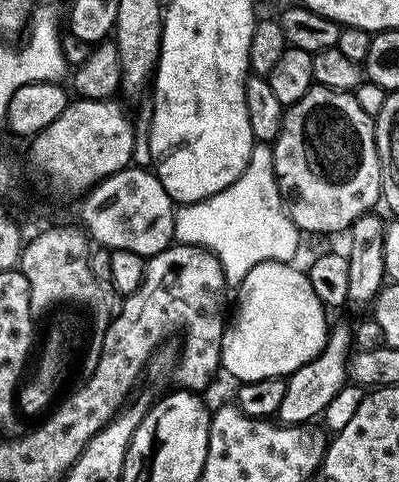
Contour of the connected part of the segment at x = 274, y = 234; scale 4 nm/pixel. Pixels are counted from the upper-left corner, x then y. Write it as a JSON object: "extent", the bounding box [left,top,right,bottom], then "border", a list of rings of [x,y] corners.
{"extent":[174,144,301,284],"border":[[[256,144],[252,148],[252,159],[248,167],[241,172],[238,180],[222,192],[210,196],[201,202],[189,202],[181,205],[174,214],[174,238],[185,246],[200,246],[208,250],[220,262],[224,270],[224,281],[228,284],[239,284],[246,272],[263,262],[293,261],[296,249],[300,246],[301,231],[288,220],[285,207],[282,205],[280,190],[276,187],[276,173],[272,168],[272,148],[268,144]]]}

